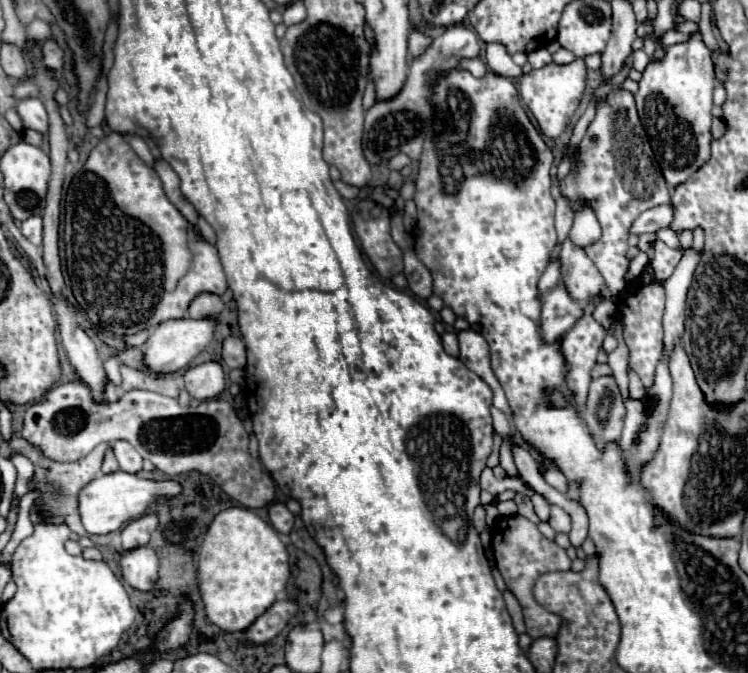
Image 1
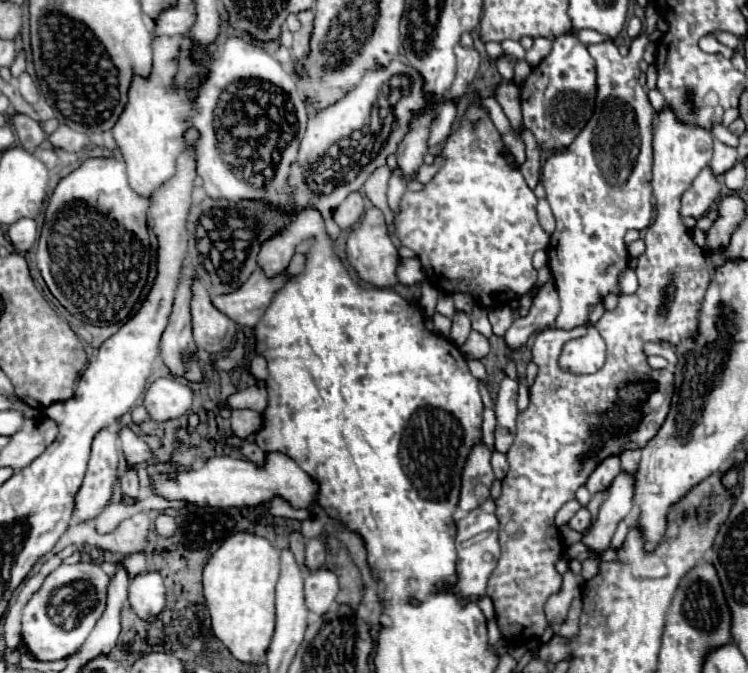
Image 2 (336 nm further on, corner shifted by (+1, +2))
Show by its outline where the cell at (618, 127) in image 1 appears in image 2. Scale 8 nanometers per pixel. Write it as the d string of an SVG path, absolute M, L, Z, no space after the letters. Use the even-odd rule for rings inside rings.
M650 2L645 9L645 28L640 36L630 44L628 56L620 56L614 42L602 42L588 46L590 56L596 62L596 104L594 114L570 148L552 154L544 168L540 182L546 188L546 200L556 216L556 230L548 246L548 266L552 270L554 284L560 294L560 314L554 328L572 330L578 326L588 326L590 310L600 304L608 294L622 294L620 274L628 268L628 250L624 244L624 234L630 228L642 230L652 224L652 118L654 108L648 100L646 90L638 84L638 62L642 60L644 48L650 42L648 34L655 30L660 13L657 6Z

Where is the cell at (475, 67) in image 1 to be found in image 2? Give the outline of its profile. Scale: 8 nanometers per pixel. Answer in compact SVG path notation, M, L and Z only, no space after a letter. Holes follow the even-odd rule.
M502 82L502 84L498 84L494 98L502 106L502 110L508 116L512 128L516 132L520 132L520 124L522 124L522 114L520 114L520 86L516 82Z

